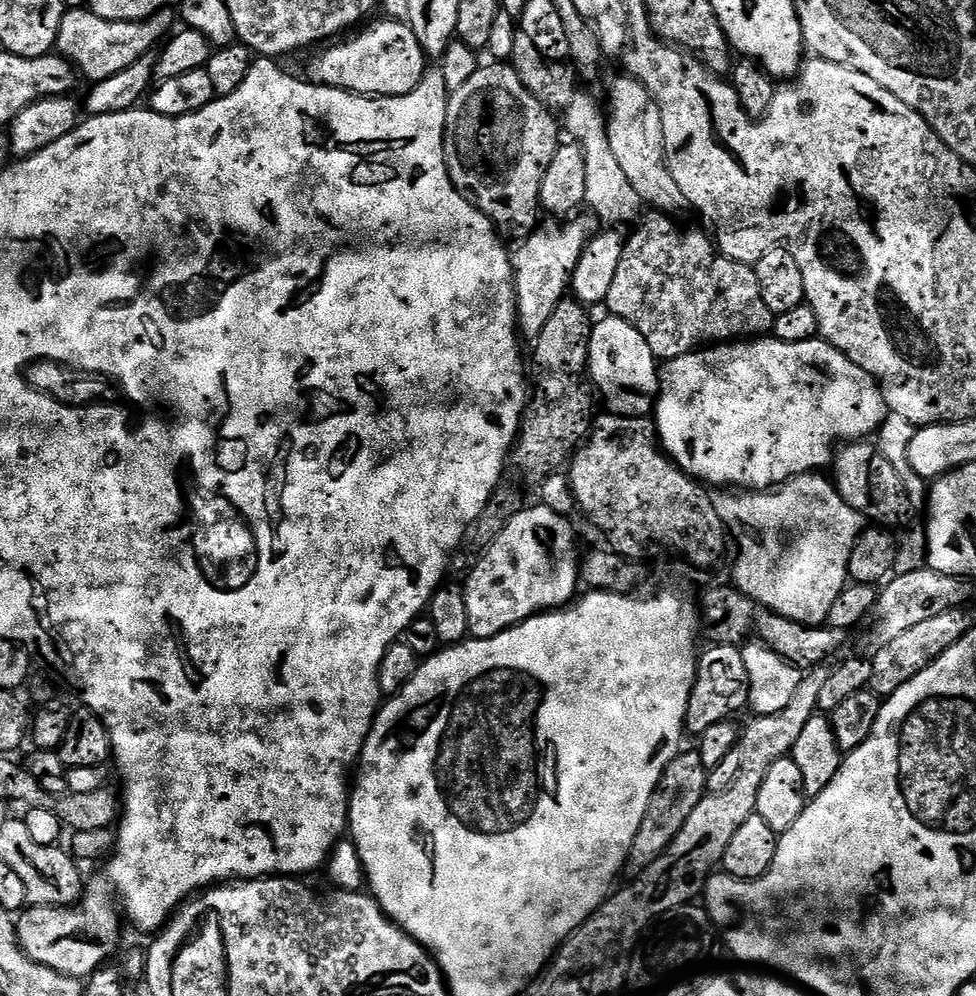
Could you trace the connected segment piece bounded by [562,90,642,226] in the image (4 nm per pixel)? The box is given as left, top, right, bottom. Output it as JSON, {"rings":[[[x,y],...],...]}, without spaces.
{"rings":[[[578,90],[574,94],[574,102],[564,109],[562,113],[562,128],[568,132],[573,141],[579,144],[582,154],[586,158],[586,194],[584,204],[592,207],[592,212],[600,220],[605,220],[605,225],[620,226],[627,220],[632,220],[642,209],[642,201],[638,190],[630,186],[630,178],[622,171],[620,163],[614,159],[614,150],[610,150],[610,138],[608,137],[608,122],[605,113],[596,105],[592,96],[587,96],[584,90]]]}

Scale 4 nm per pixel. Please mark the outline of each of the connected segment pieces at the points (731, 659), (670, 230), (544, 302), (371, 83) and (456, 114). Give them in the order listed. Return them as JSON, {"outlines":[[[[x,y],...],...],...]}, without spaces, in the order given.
{"outlines":[[[[712,644],[701,651],[696,666],[696,680],[692,684],[690,702],[684,723],[693,734],[705,732],[714,722],[735,717],[735,712],[748,708],[750,674],[746,674],[746,662],[742,662],[740,648],[735,644]]],[[[662,219],[666,220],[658,221],[656,228],[660,231],[664,244],[662,241],[656,240],[656,236],[652,232],[636,232],[632,237],[630,235],[627,237],[624,253],[622,254],[622,262],[618,262],[618,270],[614,273],[614,283],[610,285],[610,294],[606,301],[607,311],[611,315],[617,316],[619,320],[630,322],[630,326],[634,326],[634,330],[638,330],[638,334],[642,334],[642,338],[646,338],[652,353],[664,362],[679,356],[685,356],[688,352],[697,351],[701,346],[712,346],[717,342],[736,342],[741,338],[760,338],[765,334],[771,333],[774,317],[770,310],[766,310],[766,302],[762,302],[762,290],[758,286],[758,274],[755,267],[733,260],[731,256],[723,255],[717,241],[711,235],[708,237],[704,232],[684,232],[679,236],[676,233],[675,226],[668,221],[671,219]]],[[[564,224],[561,228],[540,226],[525,239],[528,241],[517,252],[511,253],[516,318],[525,341],[535,342],[539,338],[539,332],[554,313],[555,306],[569,295],[572,275],[589,239],[590,232],[580,224]]],[[[380,20],[365,32],[358,33],[349,44],[336,44],[326,49],[313,62],[311,79],[329,88],[347,88],[349,92],[362,96],[410,94],[430,67],[425,45],[423,48],[416,36],[419,36],[417,29],[407,22],[399,24],[396,20]]],[[[488,62],[488,65],[485,63],[483,66],[480,66],[468,82],[463,83],[456,92],[449,95],[448,109],[446,110],[446,126],[444,127],[444,160],[448,163],[448,173],[452,181],[456,184],[456,189],[471,198],[476,207],[480,209],[480,212],[491,218],[492,223],[496,225],[497,229],[507,233],[506,231],[512,232],[517,228],[518,231],[524,232],[523,234],[528,234],[538,224],[538,221],[536,221],[536,212],[538,213],[542,178],[546,178],[546,166],[550,166],[550,158],[554,158],[556,149],[562,143],[559,136],[562,136],[562,128],[552,109],[547,108],[542,102],[538,102],[538,98],[534,98],[534,94],[530,94],[530,90],[526,90],[522,78],[518,78],[518,74],[512,69],[511,63]]]]}

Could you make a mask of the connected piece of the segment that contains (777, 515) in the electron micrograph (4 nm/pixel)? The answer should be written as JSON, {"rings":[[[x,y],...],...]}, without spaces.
{"rings":[[[805,474],[803,476],[794,476],[787,480],[785,484],[781,484],[771,490],[716,490],[712,492],[712,501],[718,510],[718,514],[722,518],[724,527],[728,529],[731,539],[734,541],[734,548],[740,553],[736,556],[736,565],[732,568],[731,583],[742,594],[746,594],[751,600],[756,601],[757,605],[763,606],[770,612],[777,612],[779,616],[785,616],[792,619],[796,616],[794,622],[802,622],[805,620],[818,620],[823,625],[825,622],[821,620],[823,616],[826,620],[830,614],[830,606],[834,606],[834,598],[838,598],[838,594],[842,594],[842,590],[849,583],[850,577],[848,571],[844,568],[844,560],[850,562],[850,554],[856,545],[856,537],[864,531],[866,521],[862,514],[858,514],[836,493],[835,483],[831,479],[828,480],[824,474]]]}

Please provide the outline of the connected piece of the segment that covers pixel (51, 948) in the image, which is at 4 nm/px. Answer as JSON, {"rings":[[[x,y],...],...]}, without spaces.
{"rings":[[[89,887],[79,901],[71,906],[32,906],[19,917],[16,934],[20,937],[25,956],[77,978],[91,976],[107,961],[104,959],[115,950],[116,943],[120,940],[120,916],[116,913],[111,898],[102,889],[91,888]]]}

